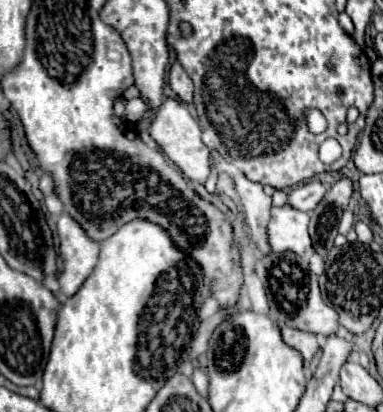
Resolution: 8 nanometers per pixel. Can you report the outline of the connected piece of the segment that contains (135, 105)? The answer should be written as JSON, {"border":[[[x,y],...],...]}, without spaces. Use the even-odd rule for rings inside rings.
{"border":[[[138,96],[138,98],[132,98],[132,100],[128,100],[128,104],[126,104],[126,112],[124,112],[124,120],[126,122],[138,122],[142,116],[144,116],[144,112],[146,112],[146,104],[144,104],[144,100]]]}

